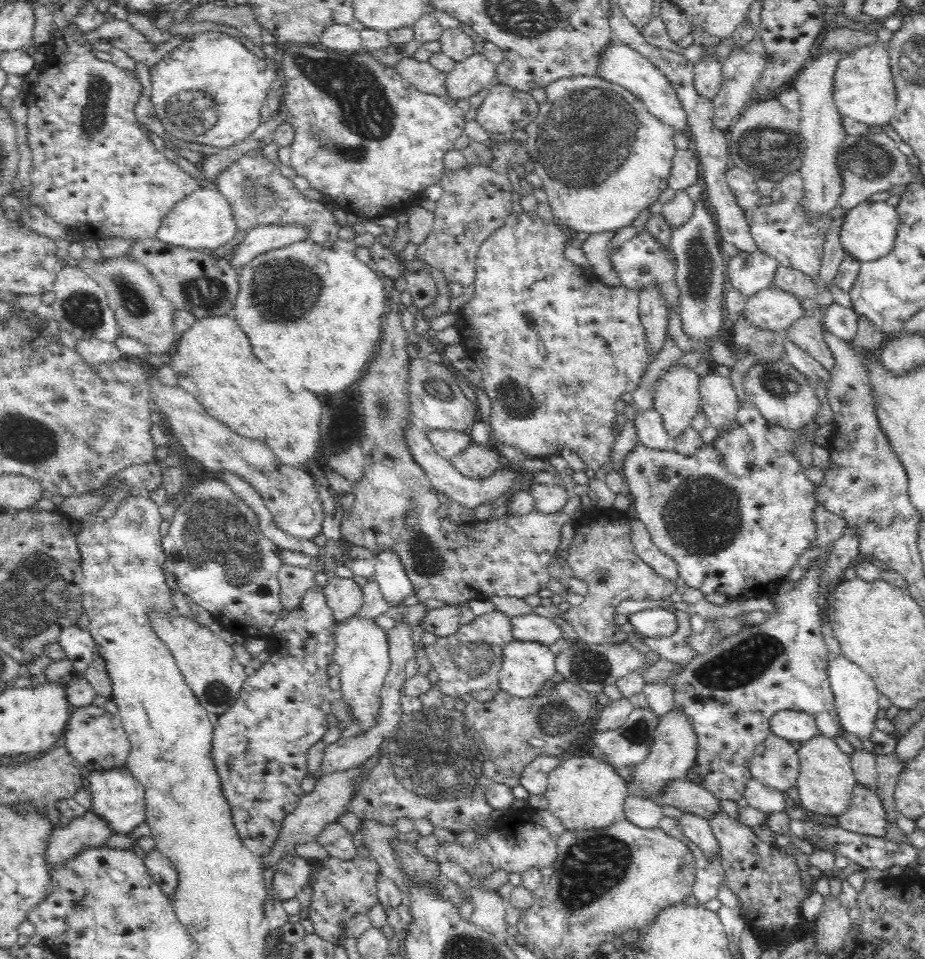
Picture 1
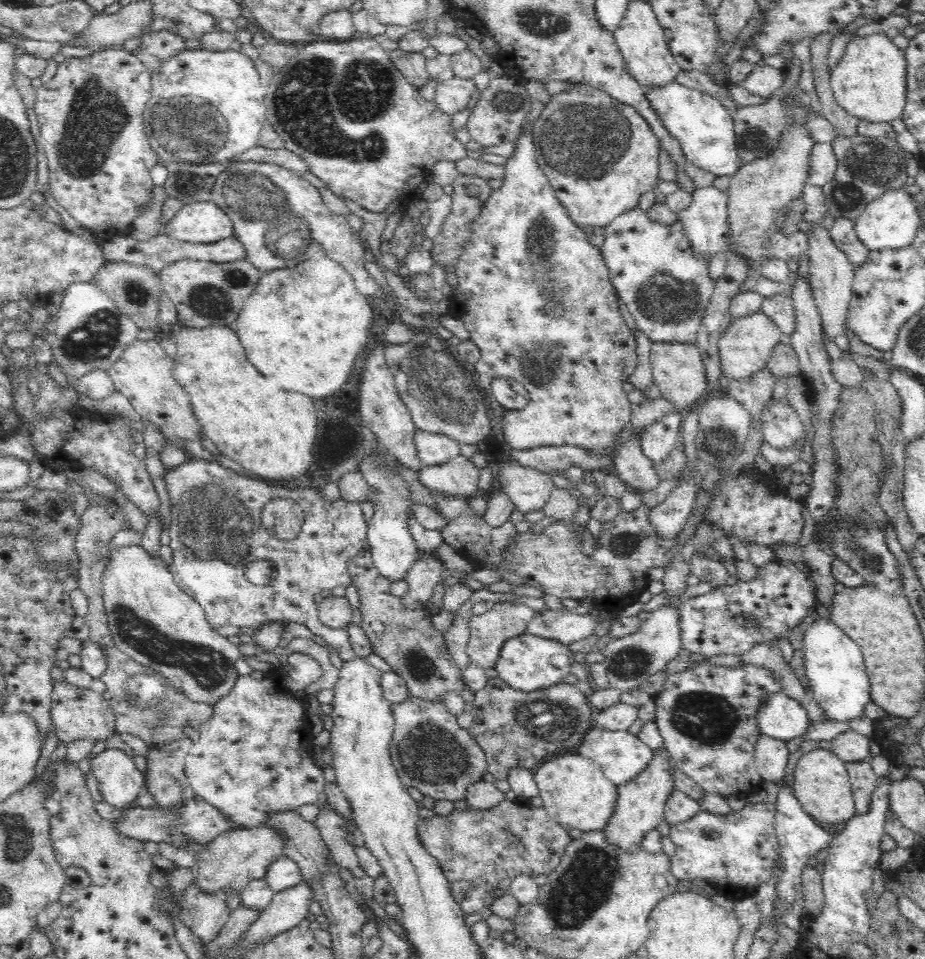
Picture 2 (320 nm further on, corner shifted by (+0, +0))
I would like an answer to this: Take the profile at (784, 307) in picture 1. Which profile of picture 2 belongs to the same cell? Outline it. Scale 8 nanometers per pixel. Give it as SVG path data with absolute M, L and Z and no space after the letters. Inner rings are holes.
M762 310L756 311L746 318L734 321L718 342L718 357L720 357L720 372L729 382L747 381L752 375L767 366L776 344L780 342L790 344L791 338L784 335L776 324L763 314Z

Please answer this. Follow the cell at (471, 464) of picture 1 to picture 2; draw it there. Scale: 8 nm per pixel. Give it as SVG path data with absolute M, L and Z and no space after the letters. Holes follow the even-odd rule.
M458 455L440 466L421 466L418 480L431 494L465 497L478 495L480 471L467 457Z

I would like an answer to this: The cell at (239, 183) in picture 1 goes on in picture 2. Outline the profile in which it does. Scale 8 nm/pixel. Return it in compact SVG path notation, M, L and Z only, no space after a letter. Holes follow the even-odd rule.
M234 160L224 172L220 172L218 175L210 196L211 201L233 222L232 236L236 237L245 248L244 260L256 267L260 274L264 275L269 271L292 266L292 262L313 259L315 255L322 252L322 255L335 260L336 263L348 270L348 273L354 278L355 286L358 286L358 290L364 294L364 297L369 298L379 289L372 275L364 269L365 251L359 232L352 231L348 217L338 216L328 210L319 189L305 180L303 175L294 173L276 163Z

